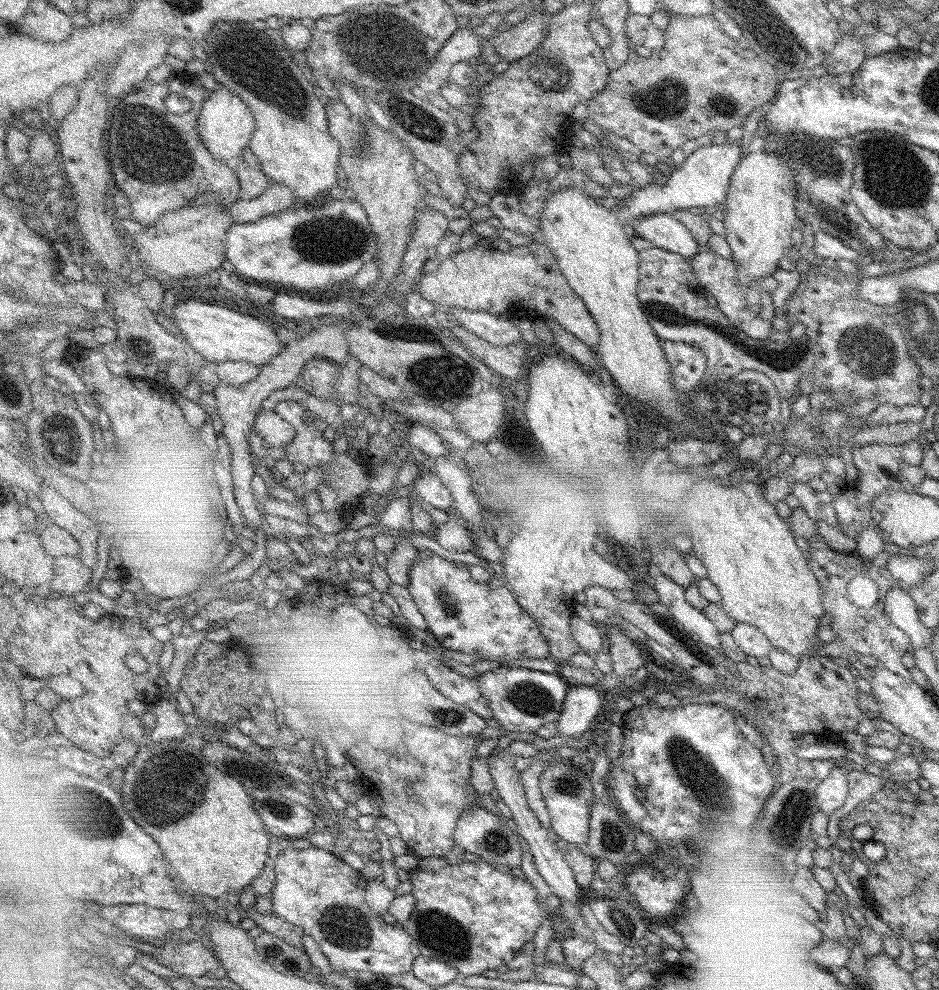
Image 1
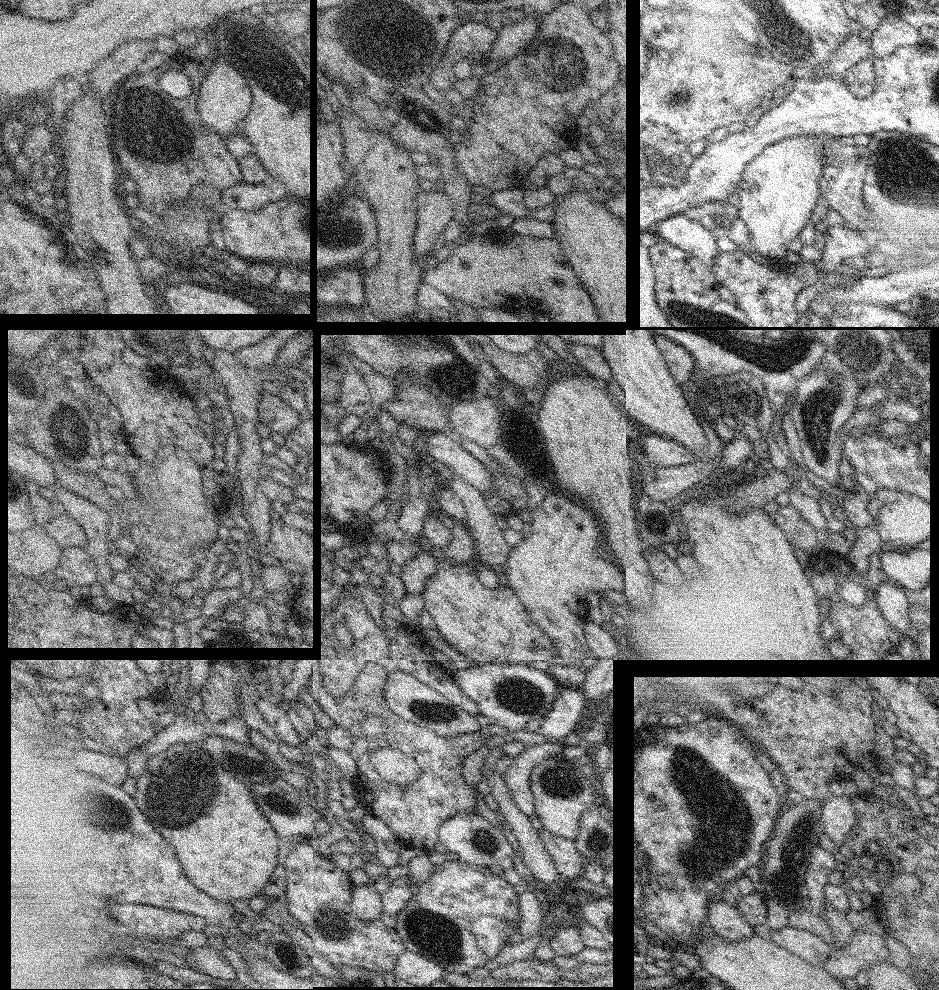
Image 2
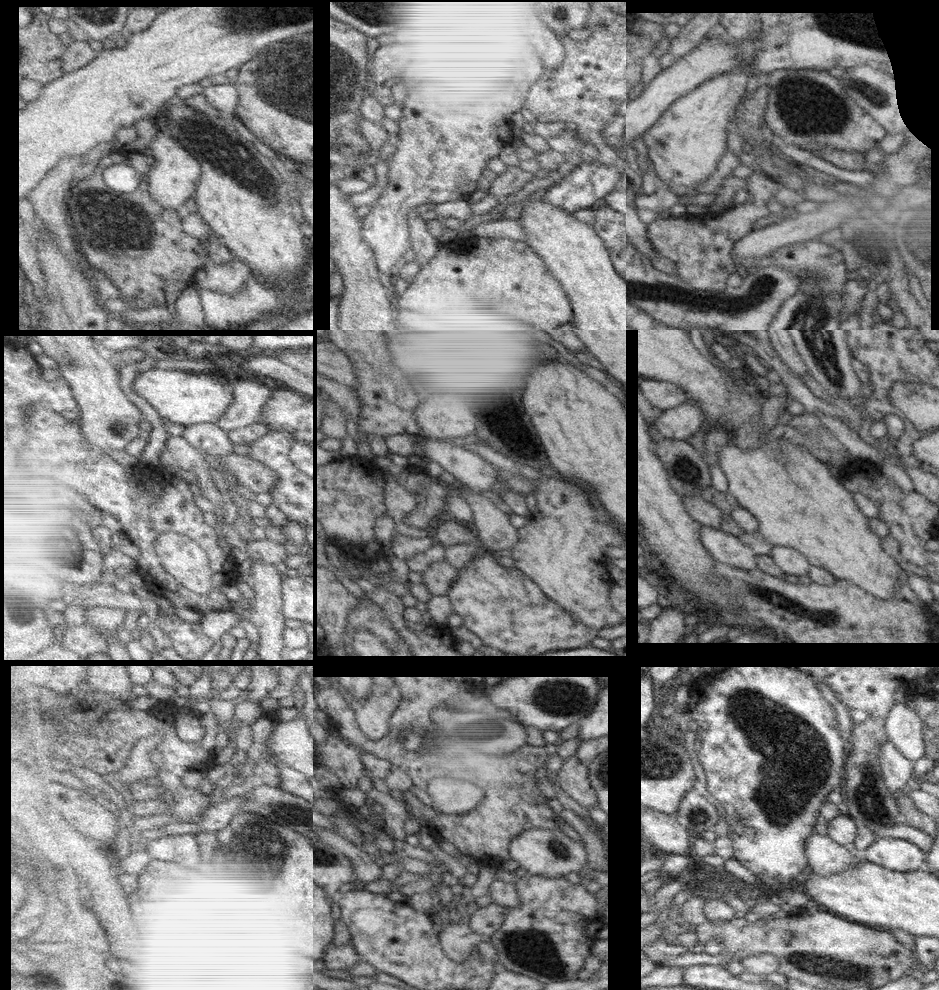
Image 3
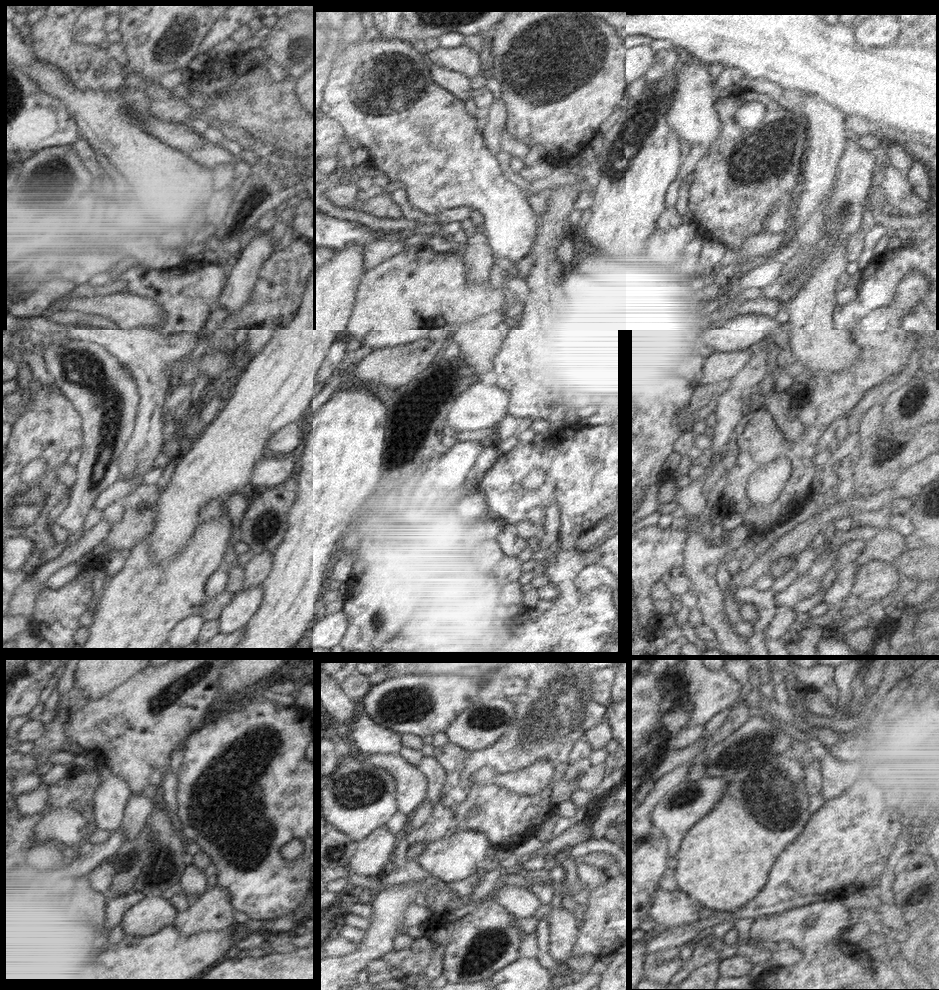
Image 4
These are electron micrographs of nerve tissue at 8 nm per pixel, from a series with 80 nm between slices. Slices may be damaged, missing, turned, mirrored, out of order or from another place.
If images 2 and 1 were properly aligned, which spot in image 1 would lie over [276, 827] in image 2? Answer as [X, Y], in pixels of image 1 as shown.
[265, 828]

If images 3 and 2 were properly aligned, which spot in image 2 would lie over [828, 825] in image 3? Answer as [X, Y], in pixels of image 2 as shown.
[743, 901]

